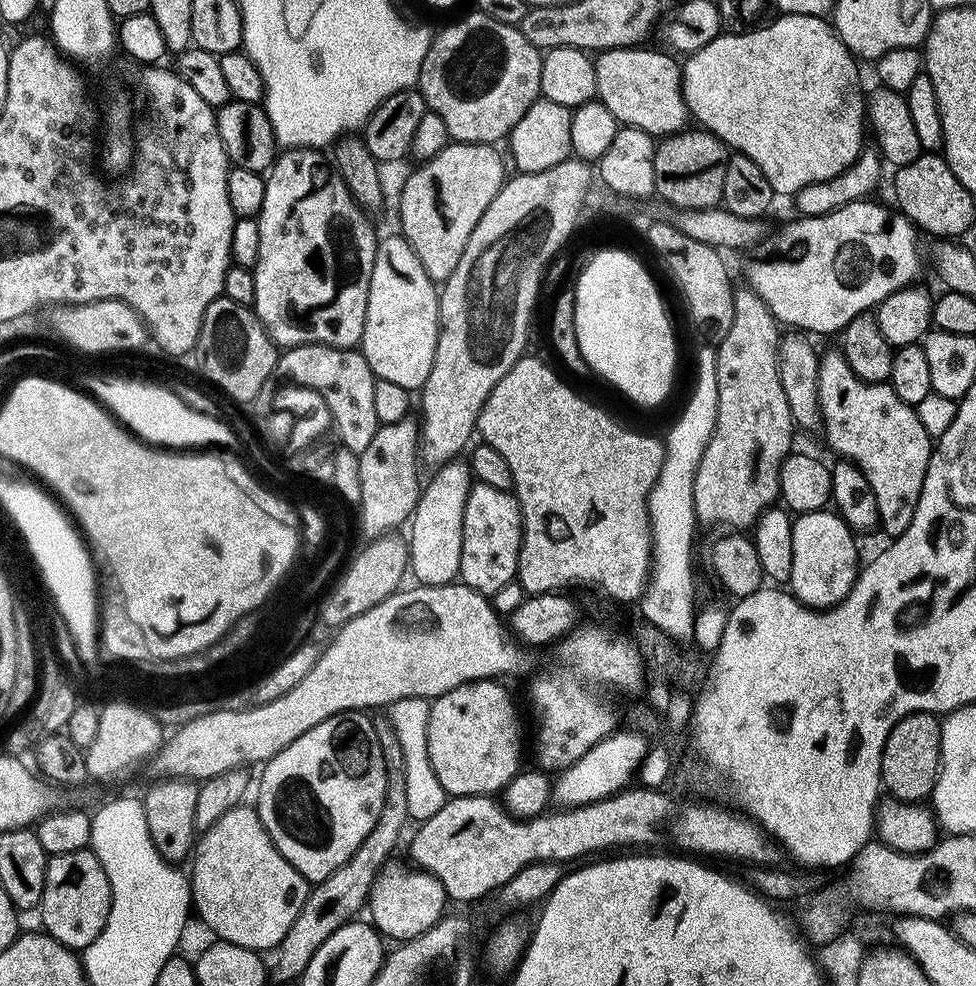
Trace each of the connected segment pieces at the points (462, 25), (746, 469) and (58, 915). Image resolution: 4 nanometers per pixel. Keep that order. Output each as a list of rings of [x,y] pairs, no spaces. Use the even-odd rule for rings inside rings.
[[[473,11],[472,16],[464,16],[461,20],[456,20],[453,24],[448,24],[441,30],[437,36],[431,37],[428,53],[420,67],[420,79],[418,81],[418,91],[423,96],[427,104],[427,111],[438,114],[438,118],[442,118],[442,122],[446,124],[446,130],[449,137],[458,144],[491,144],[499,145],[499,140],[511,137],[514,126],[518,126],[518,122],[522,118],[522,114],[526,114],[526,110],[530,110],[530,106],[535,100],[541,99],[540,95],[540,79],[542,78],[542,52],[541,49],[535,48],[531,42],[526,39],[520,32],[519,27],[506,22],[494,22],[494,18],[490,18],[486,14]]]
[[[747,286],[737,287],[735,294],[734,326],[730,326],[730,334],[726,334],[724,341],[715,349],[716,373],[718,374],[718,418],[714,426],[714,434],[702,454],[702,462],[698,462],[698,474],[694,474],[694,510],[696,511],[697,521],[701,525],[721,524],[721,529],[724,530],[748,530],[755,525],[758,517],[766,509],[773,507],[781,499],[780,468],[794,448],[792,447],[794,425],[790,414],[790,402],[786,402],[786,390],[782,390],[782,382],[780,381],[780,341],[782,332],[779,332],[781,329],[778,327],[778,321],[766,306],[766,302],[762,302],[762,298],[758,298],[758,294],[753,292],[751,288]]]
[[[91,847],[82,850],[70,850],[70,854],[58,854],[48,857],[46,866],[46,886],[43,888],[43,900],[40,903],[38,914],[47,930],[45,932],[51,939],[62,942],[67,948],[80,952],[88,948],[98,934],[105,928],[112,905],[112,891],[106,870],[102,870],[102,862],[96,857]]]

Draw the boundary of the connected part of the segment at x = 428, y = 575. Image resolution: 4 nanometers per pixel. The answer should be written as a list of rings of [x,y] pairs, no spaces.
[[[457,458],[448,461],[439,469],[440,472],[432,481],[423,485],[420,500],[412,512],[410,529],[406,536],[406,560],[410,565],[410,572],[416,575],[415,583],[422,584],[451,584],[459,577],[462,562],[462,538],[464,537],[464,511],[466,500],[474,483],[471,463]]]

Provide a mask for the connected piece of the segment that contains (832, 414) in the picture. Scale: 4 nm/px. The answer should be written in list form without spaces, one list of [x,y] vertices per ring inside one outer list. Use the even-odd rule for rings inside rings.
[[[843,351],[824,352],[820,357],[820,381],[818,382],[818,394],[820,395],[820,412],[824,415],[822,425],[822,436],[828,439],[828,444],[832,448],[836,448],[840,444],[840,440],[852,440],[847,455],[858,466],[858,470],[862,470],[862,474],[866,474],[866,482],[870,482],[870,490],[874,490],[874,502],[878,502],[878,514],[880,515],[880,528],[882,532],[888,535],[888,538],[900,536],[906,530],[906,526],[910,526],[910,522],[914,522],[914,510],[918,510],[918,498],[922,498],[922,482],[926,482],[926,470],[930,466],[930,458],[934,447],[934,438],[930,435],[926,426],[922,424],[917,409],[913,405],[906,403],[895,393],[890,383],[871,384],[862,378],[858,378],[858,374],[854,374],[854,370],[850,370],[850,362],[844,357]]]

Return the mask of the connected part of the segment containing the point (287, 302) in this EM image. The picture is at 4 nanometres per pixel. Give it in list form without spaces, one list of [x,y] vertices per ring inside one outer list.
[[[290,148],[281,151],[267,173],[264,185],[266,194],[262,198],[262,210],[258,217],[258,262],[254,269],[254,294],[256,303],[254,311],[260,319],[269,338],[277,349],[293,348],[303,344],[325,344],[331,348],[355,349],[364,339],[364,323],[366,308],[370,294],[370,278],[374,274],[374,258],[378,235],[368,221],[369,213],[360,207],[360,203],[350,194],[346,182],[340,177],[339,171],[331,163],[324,161],[325,153],[315,148]]]

